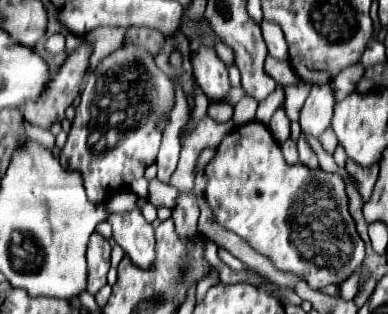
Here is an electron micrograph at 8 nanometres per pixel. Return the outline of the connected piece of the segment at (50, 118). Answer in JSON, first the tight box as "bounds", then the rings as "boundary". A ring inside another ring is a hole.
{"bounds":[24,43,92,129],"boundary":[[[82,43],[70,57],[62,63],[60,71],[48,81],[44,87],[44,95],[36,101],[28,101],[24,105],[24,119],[36,127],[50,129],[54,121],[64,119],[64,111],[82,89],[82,79],[90,69],[90,55],[92,47]]]}

